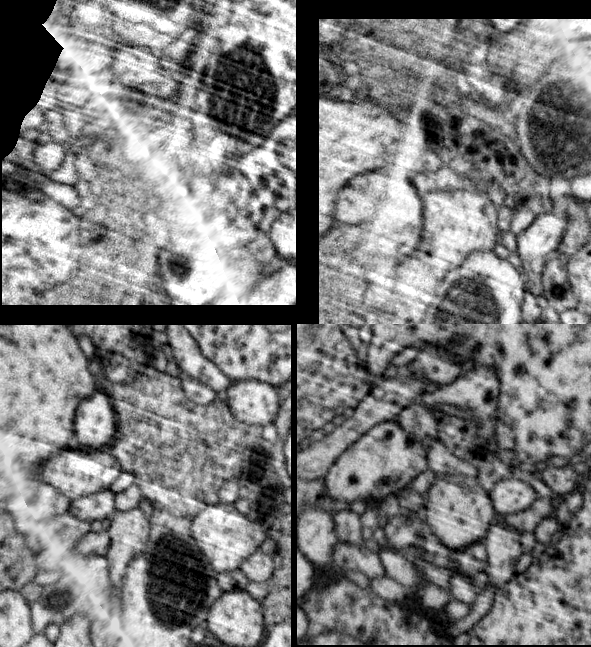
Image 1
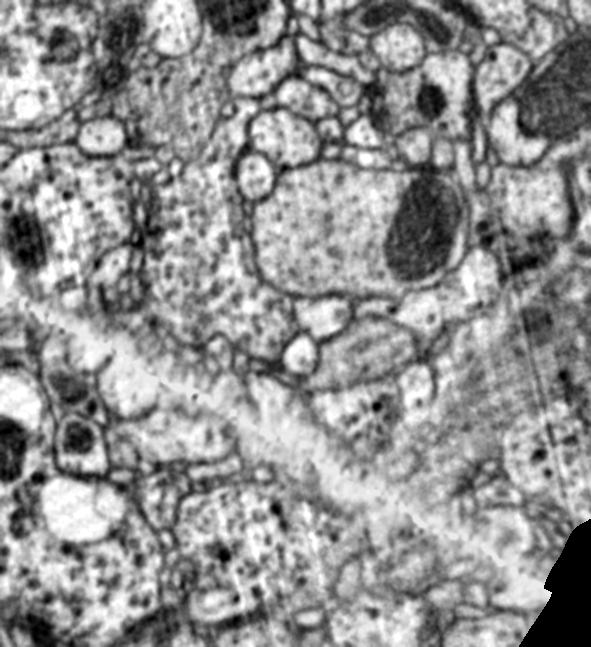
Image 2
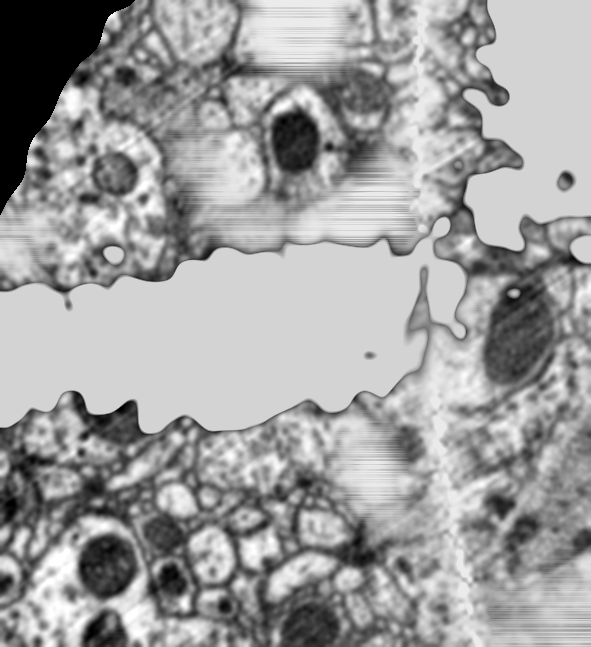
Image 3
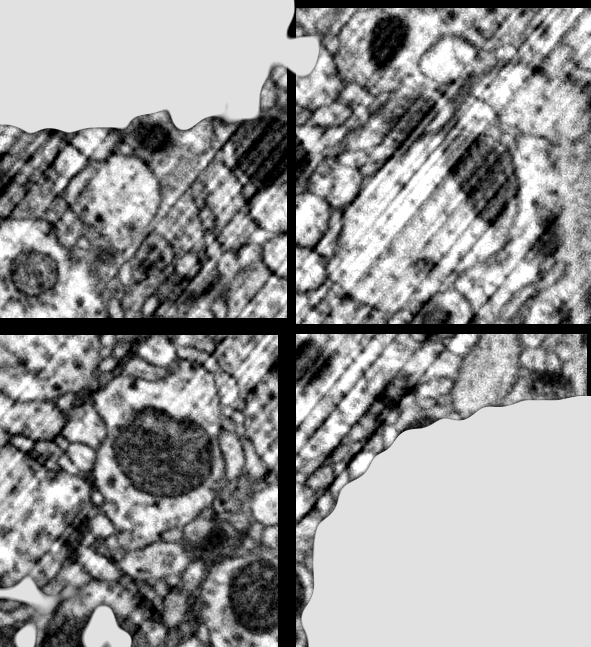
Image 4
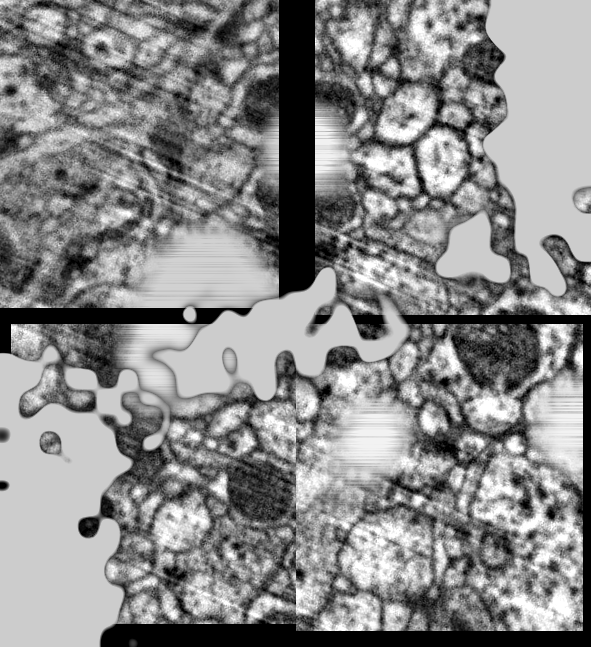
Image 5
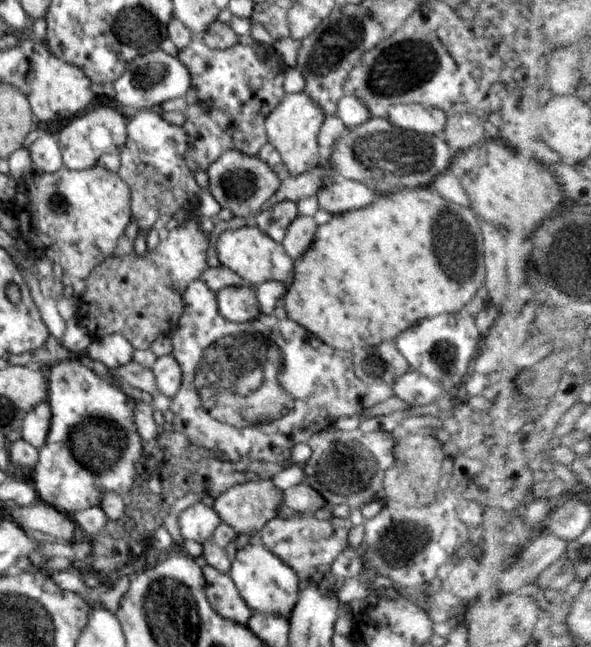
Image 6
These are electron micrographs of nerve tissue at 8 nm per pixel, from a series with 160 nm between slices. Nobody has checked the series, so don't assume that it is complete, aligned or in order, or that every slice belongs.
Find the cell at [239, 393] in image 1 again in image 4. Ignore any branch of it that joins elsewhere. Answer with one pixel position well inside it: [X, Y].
[157, 350]

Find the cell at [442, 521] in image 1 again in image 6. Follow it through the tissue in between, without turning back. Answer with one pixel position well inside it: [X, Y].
[266, 584]

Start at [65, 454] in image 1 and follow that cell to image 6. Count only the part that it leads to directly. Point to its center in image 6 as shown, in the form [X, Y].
[247, 251]

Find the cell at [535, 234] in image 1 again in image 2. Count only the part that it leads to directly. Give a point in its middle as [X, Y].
[505, 69]

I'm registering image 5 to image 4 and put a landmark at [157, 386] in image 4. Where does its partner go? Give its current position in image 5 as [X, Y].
[459, 398]

